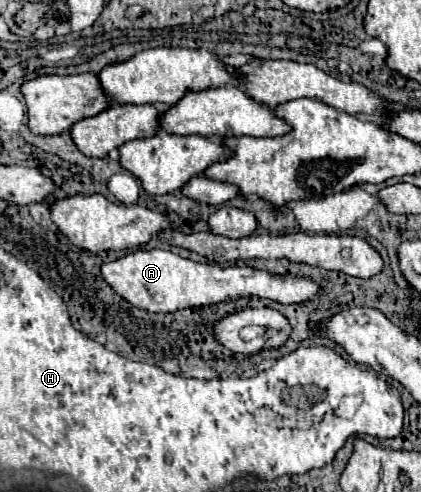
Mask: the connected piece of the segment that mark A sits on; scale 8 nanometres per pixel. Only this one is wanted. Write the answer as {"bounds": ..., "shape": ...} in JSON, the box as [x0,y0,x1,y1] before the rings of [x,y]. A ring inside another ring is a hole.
{"bounds":[102,250,322,312],"shape":[[[136,250],[128,256],[106,262],[102,266],[104,280],[132,306],[150,312],[176,312],[182,308],[210,306],[218,302],[238,300],[238,298],[268,298],[278,304],[302,304],[318,298],[322,286],[310,278],[298,276],[276,276],[266,270],[256,270],[250,266],[210,266],[186,260],[170,250]]]}

